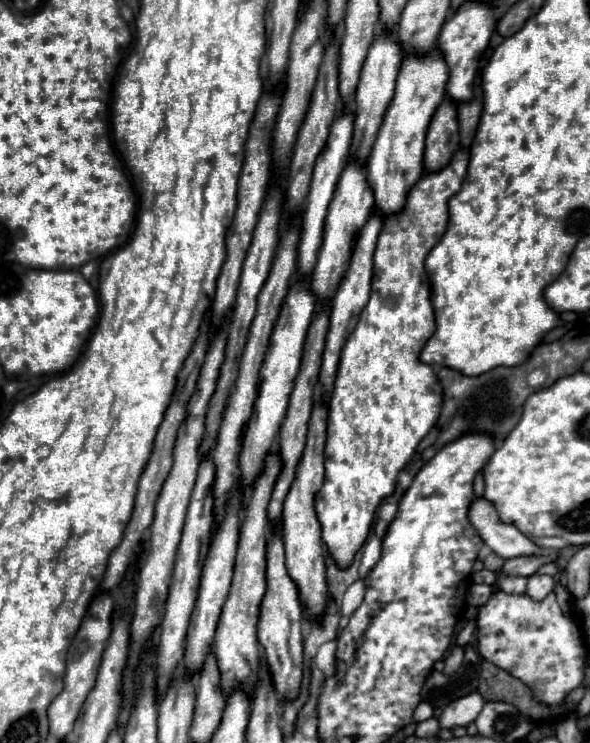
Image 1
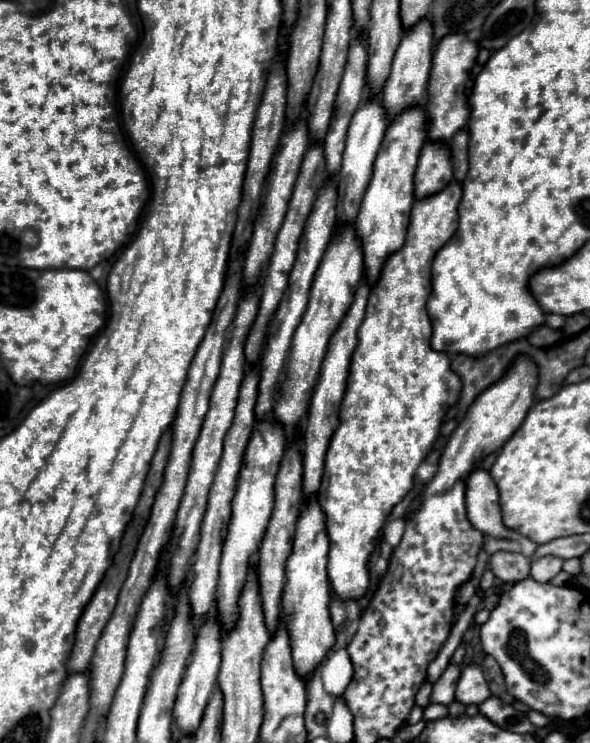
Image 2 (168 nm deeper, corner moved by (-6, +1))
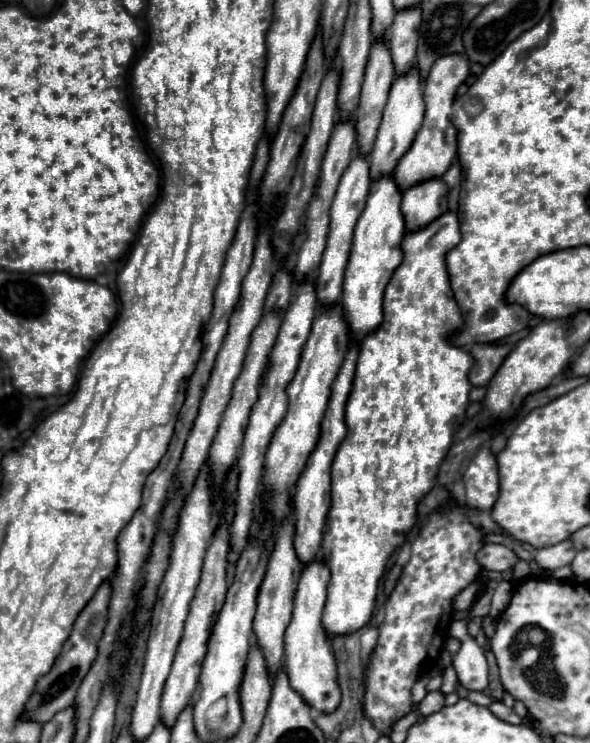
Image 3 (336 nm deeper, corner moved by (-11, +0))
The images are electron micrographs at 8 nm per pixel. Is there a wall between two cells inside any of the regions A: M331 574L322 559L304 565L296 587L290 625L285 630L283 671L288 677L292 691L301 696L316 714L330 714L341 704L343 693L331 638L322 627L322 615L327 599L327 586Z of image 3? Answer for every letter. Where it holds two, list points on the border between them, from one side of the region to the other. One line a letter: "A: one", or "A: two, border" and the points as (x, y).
A: one

